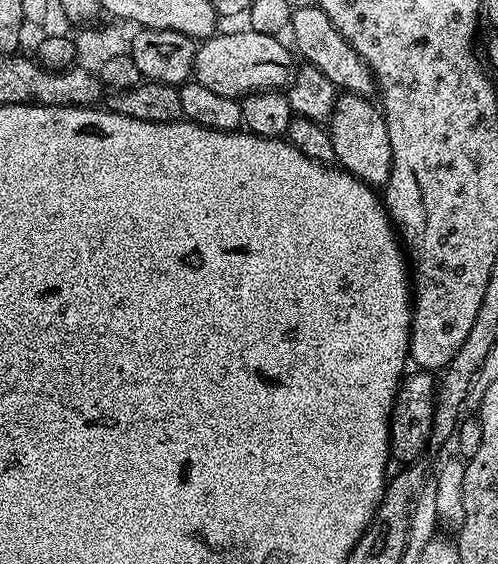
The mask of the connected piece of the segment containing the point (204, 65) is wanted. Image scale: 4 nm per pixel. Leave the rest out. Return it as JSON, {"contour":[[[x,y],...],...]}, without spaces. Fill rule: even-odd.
{"contour":[[[252,28],[237,30],[234,34],[221,33],[214,33],[197,47],[193,74],[203,88],[211,88],[211,92],[219,92],[219,96],[240,99],[246,94],[280,91],[293,81],[295,54],[280,42],[278,35],[263,35]]]}

